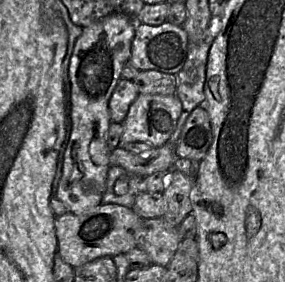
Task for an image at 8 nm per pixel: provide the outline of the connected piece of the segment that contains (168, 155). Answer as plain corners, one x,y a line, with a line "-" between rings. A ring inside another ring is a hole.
168,142
143,154
134,154
124,146
117,146
111,150
110,165
146,177
158,171
172,170
176,158
175,145

